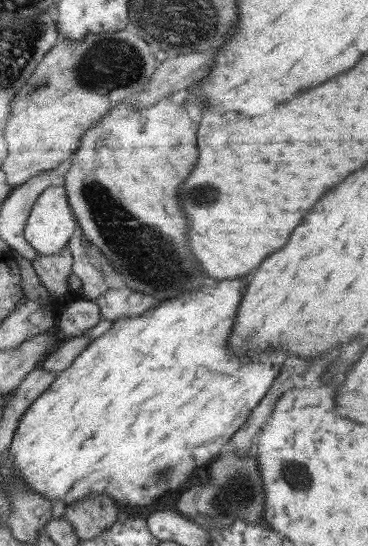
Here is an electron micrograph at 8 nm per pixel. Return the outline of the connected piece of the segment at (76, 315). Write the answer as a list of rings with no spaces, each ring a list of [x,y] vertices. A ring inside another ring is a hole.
[[[91,300],[68,301],[61,310],[58,325],[65,335],[83,336],[102,320],[100,307]]]

